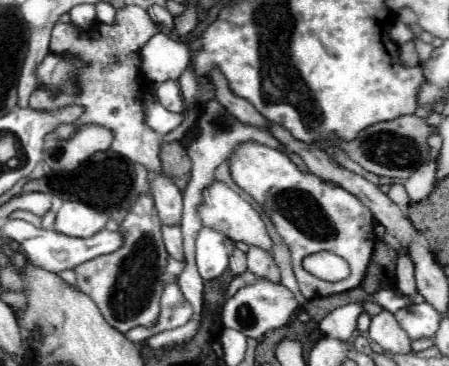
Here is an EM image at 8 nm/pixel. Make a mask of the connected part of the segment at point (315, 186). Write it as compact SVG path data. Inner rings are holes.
M252 141L242 143L232 151L230 171L232 171L232 179L246 193L250 193L254 201L266 211L278 235L290 247L294 275L306 299L344 293L362 283L366 267L370 263L370 255L374 251L376 235L374 235L372 212L366 205L362 205L360 199L356 199L352 193L348 193L338 185L330 185L322 181L314 173L300 171L286 153ZM318 251L330 251L346 259L350 265L350 275L336 283L316 279L312 273L308 273L302 267L302 259Z

